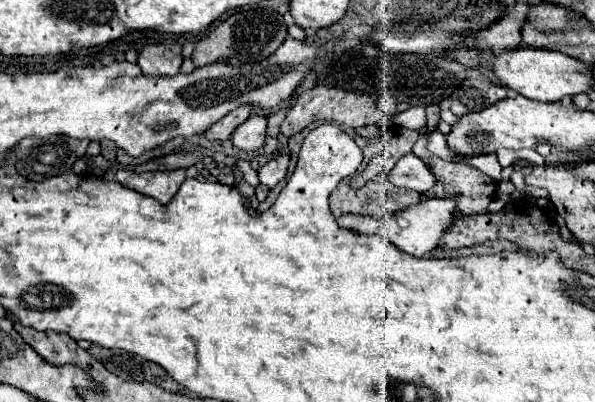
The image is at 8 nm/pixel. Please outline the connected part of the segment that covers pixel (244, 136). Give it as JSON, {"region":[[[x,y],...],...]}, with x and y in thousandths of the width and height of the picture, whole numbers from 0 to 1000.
{"region":[[[420,289],[403,318],[393,323],[390,353],[407,373],[437,373],[444,363],[447,338],[447,294],[444,289]]]}

